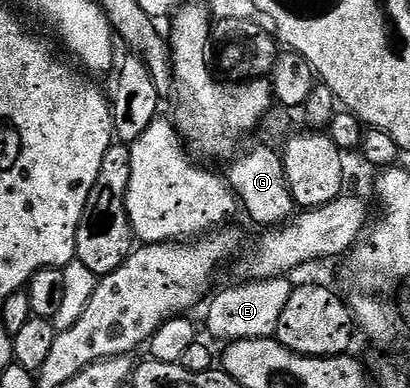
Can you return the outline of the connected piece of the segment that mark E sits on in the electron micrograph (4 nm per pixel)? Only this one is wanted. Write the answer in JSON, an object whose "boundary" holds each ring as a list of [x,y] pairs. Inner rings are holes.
{"boundary":[[[286,276],[264,281],[243,281],[238,283],[239,285],[231,285],[228,289],[221,290],[219,294],[216,292],[206,306],[206,309],[208,308],[205,313],[207,333],[223,341],[222,343],[258,337],[275,337],[281,311],[285,311],[285,303],[289,303],[289,295],[293,288],[292,282],[287,281],[290,280]]]}

